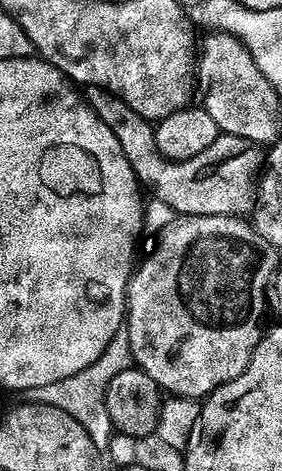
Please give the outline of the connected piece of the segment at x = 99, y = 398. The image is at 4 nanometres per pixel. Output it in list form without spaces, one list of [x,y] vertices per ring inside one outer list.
[[[114,345],[106,350],[95,364],[91,364],[83,372],[75,372],[75,376],[67,376],[67,380],[55,380],[55,384],[47,384],[43,388],[31,388],[24,391],[24,401],[63,408],[63,412],[67,412],[67,416],[75,416],[75,420],[79,420],[79,424],[83,424],[83,428],[87,428],[87,436],[91,436],[91,440],[98,448],[108,447],[115,433],[113,421],[105,403],[108,388],[117,373],[126,369],[130,362],[131,351],[128,345]]]

